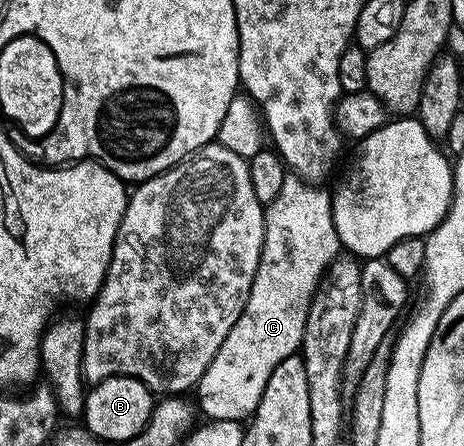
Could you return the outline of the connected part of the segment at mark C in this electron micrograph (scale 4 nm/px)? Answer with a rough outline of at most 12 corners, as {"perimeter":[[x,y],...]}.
{"perimeter":[[285,174],[246,305],[194,389],[255,414],[341,249],[331,194]]}

